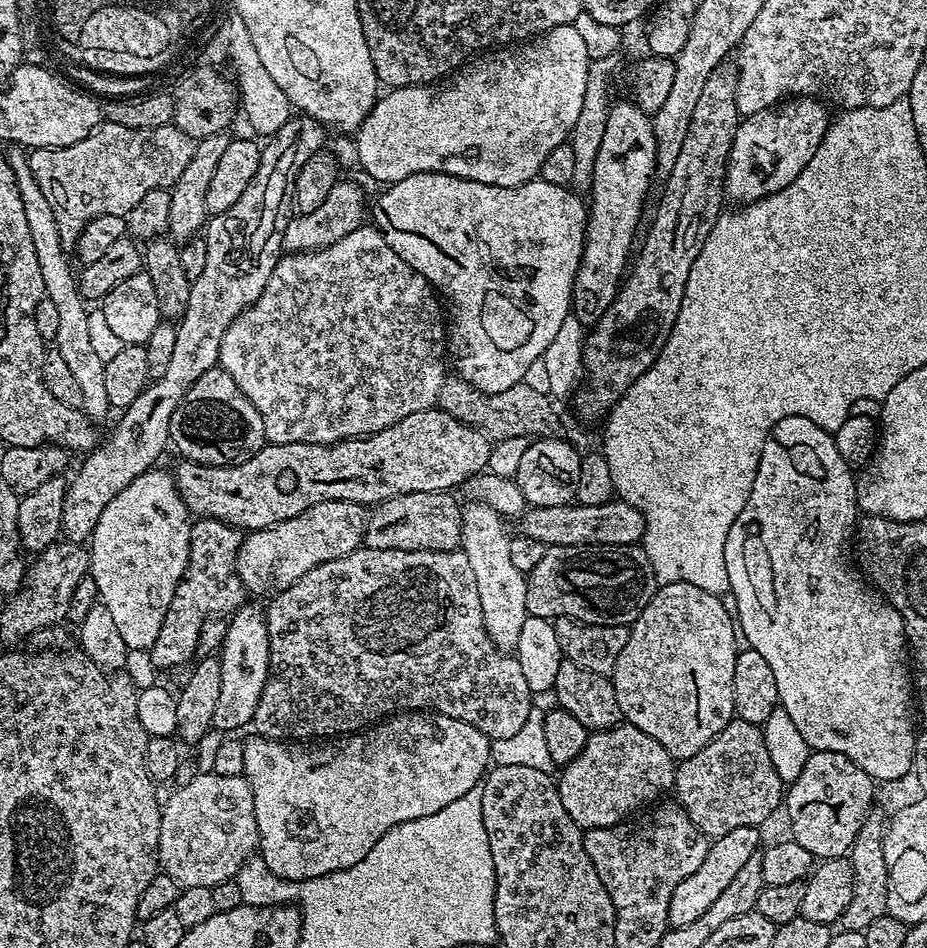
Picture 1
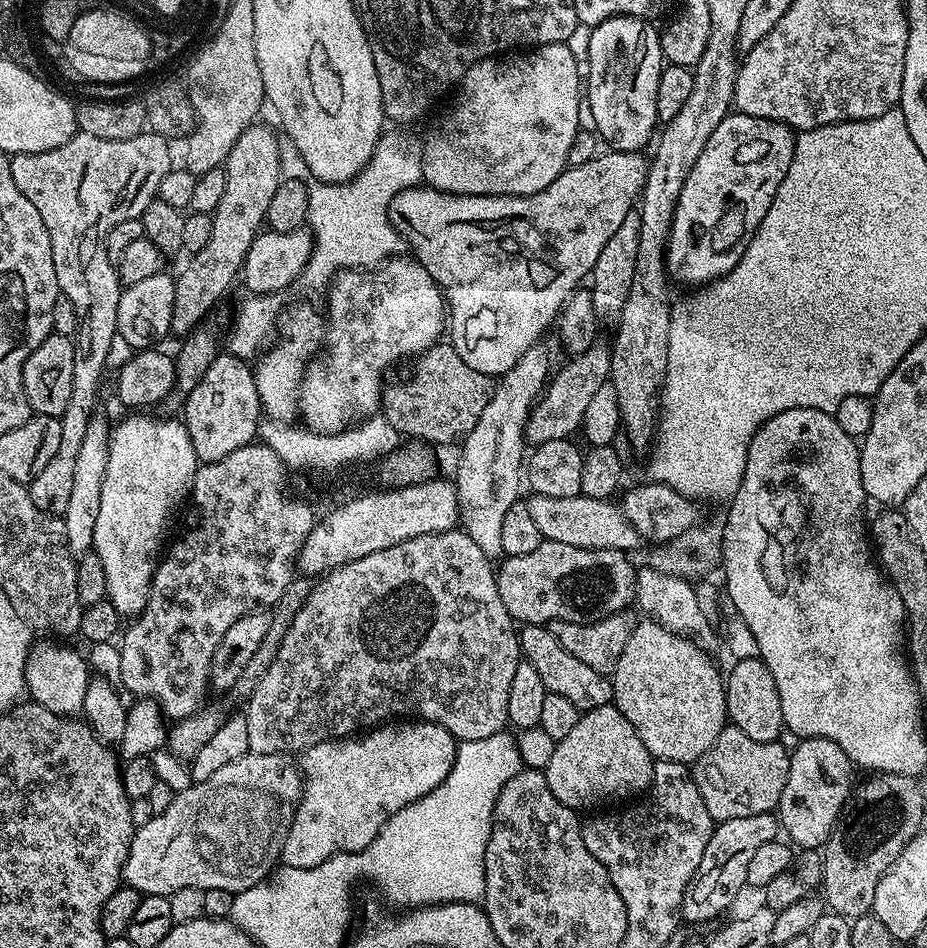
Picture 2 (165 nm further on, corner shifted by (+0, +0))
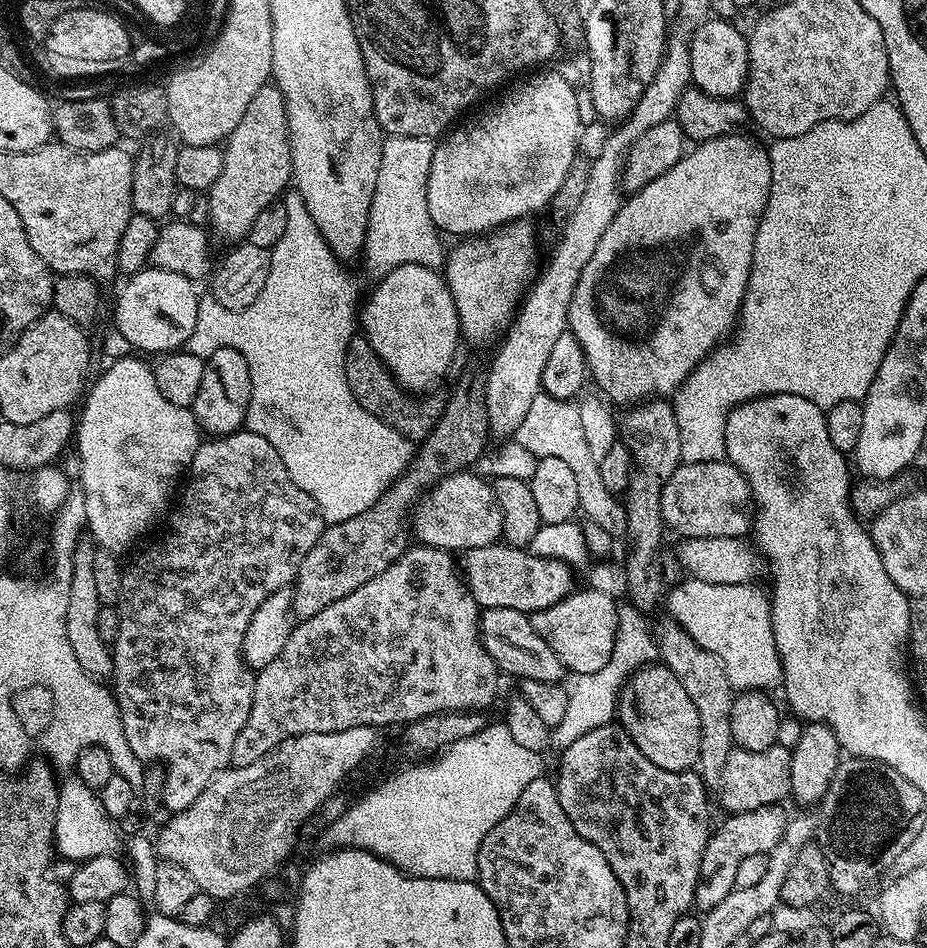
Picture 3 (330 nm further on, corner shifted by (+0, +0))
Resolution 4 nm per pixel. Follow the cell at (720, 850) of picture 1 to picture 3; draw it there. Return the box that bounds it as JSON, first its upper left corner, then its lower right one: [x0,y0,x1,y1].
[695,804,790,913]

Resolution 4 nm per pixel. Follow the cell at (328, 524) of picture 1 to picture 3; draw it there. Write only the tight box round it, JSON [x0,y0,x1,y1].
[414,470,505,554]

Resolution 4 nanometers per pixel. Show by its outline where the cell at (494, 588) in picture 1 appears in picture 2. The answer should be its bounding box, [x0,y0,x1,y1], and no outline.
[454,343,550,558]

